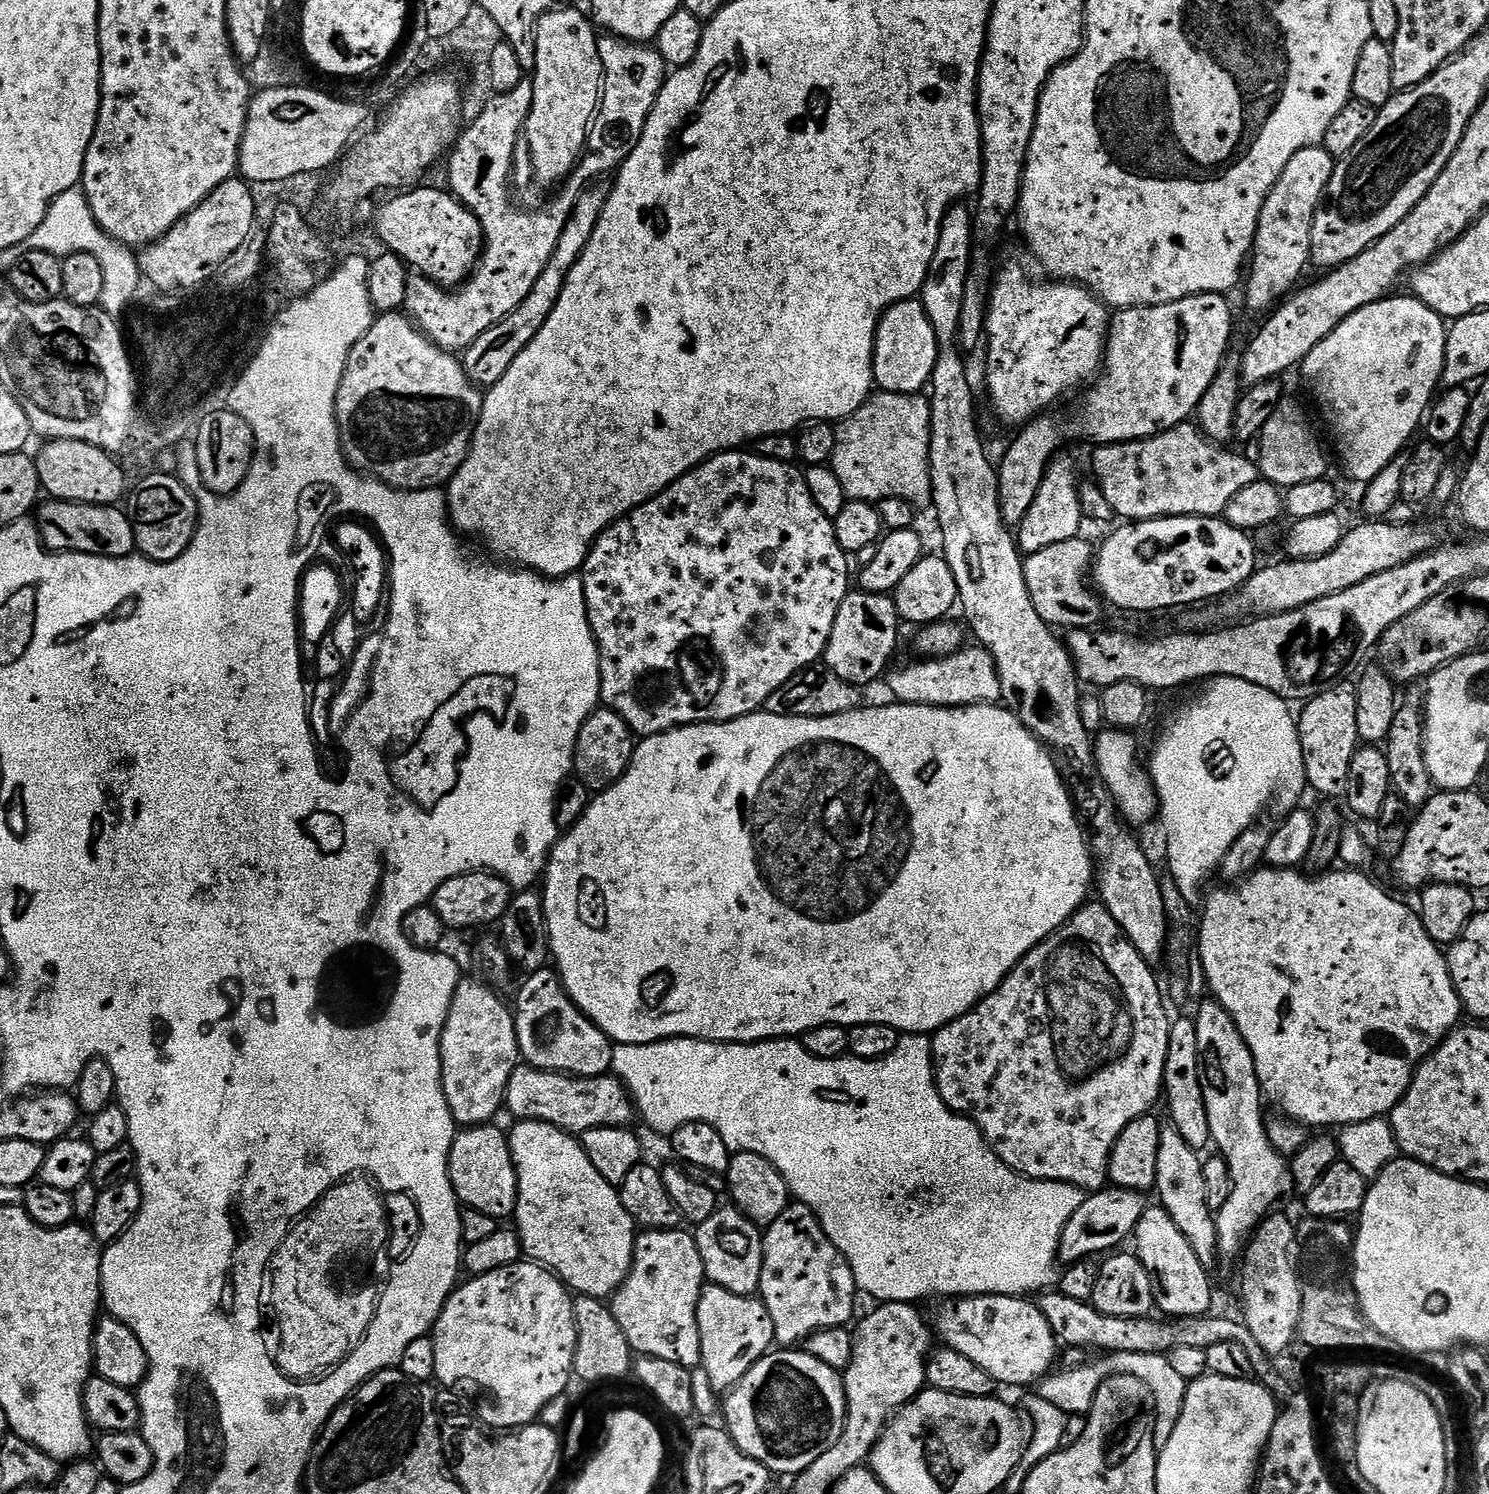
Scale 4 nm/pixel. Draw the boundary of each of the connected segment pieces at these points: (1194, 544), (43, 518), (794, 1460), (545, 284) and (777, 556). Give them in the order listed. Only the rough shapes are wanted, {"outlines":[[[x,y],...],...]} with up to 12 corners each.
{"outlines":[[[1220,516],[1121,525],[1095,591],[1164,612],[1239,590],[1253,537]],[[49,499],[34,523],[49,552],[136,552],[123,507]],[[773,1350],[723,1397],[723,1427],[795,1478],[844,1432],[844,1377]],[[573,212],[530,294],[462,353],[487,390],[554,314],[600,213]],[[720,452],[582,569],[641,737],[823,657],[849,553],[799,467]]]}

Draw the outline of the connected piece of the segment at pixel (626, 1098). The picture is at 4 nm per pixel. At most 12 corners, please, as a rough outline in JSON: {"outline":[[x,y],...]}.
{"outline":[[517,1064],[504,1108],[564,1132],[622,1128],[634,1105],[615,1076]]}

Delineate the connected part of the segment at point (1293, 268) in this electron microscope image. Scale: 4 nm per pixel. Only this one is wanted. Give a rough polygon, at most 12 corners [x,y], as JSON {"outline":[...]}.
{"outline":[[1286,162],[1258,218],[1243,285],[1250,311],[1292,296],[1337,163]]}

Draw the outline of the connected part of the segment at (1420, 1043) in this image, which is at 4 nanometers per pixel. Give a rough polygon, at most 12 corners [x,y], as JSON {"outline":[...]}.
{"outline":[[1261,867],[1198,916],[1263,1099],[1387,1117],[1461,1023],[1360,870]]}

